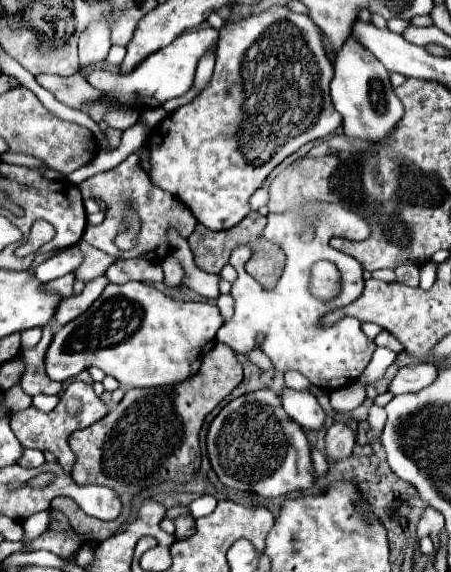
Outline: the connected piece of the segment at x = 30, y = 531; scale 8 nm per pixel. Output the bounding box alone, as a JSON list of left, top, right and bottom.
[21,512,49,542]

